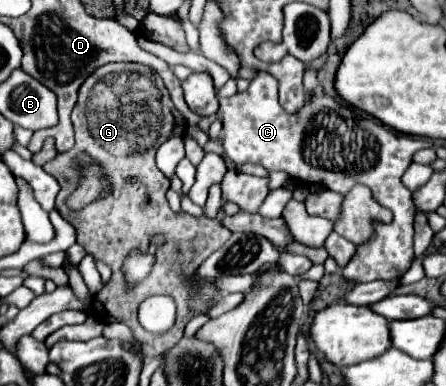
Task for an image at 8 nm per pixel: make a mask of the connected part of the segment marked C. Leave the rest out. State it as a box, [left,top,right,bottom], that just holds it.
[221,74,429,284]

